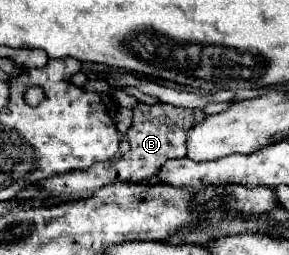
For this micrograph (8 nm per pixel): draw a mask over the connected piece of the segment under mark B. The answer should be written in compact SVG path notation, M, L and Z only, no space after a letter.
M138 101L138 105L132 109L132 125L128 129L130 149L126 151L126 155L122 155L116 161L104 161L98 165L92 165L90 169L50 177L40 183L44 187L42 197L64 199L74 193L102 189L114 181L150 181L152 177L158 175L158 169L162 169L162 165L168 159L186 157L186 135L188 135L190 127L194 127L198 121L202 121L202 117L206 117L206 113L202 109L184 109L184 107L174 107L168 103L148 105L148 103Z

